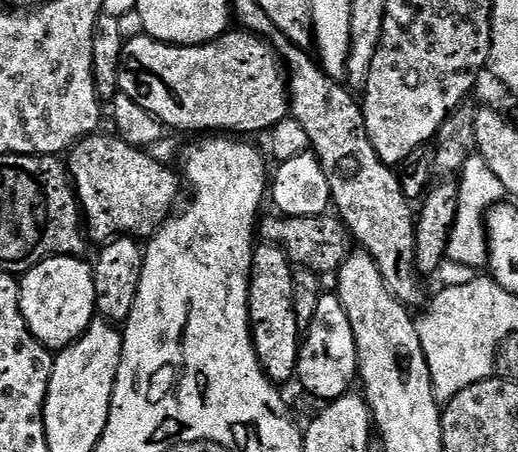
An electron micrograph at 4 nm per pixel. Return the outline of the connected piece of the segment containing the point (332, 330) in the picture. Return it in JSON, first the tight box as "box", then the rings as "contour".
{"box":[297,293,358,400],"contour":[[[323,293],[316,307],[316,314],[300,342],[298,351],[297,381],[310,394],[321,400],[333,400],[342,397],[355,385],[358,378],[358,353],[356,352],[356,336],[352,332],[352,324],[348,320],[348,312],[344,312],[344,304],[340,304],[337,293]]]}

